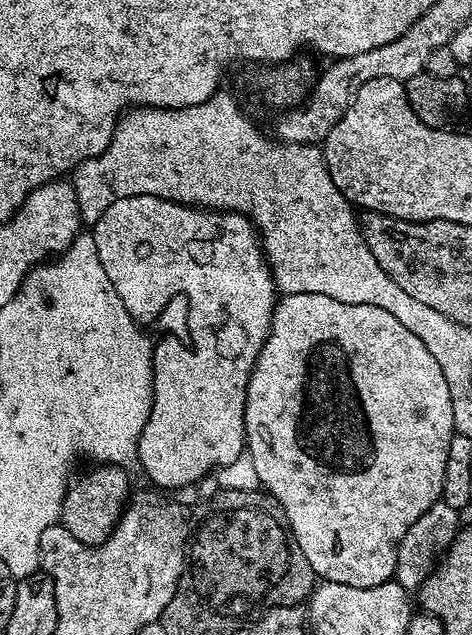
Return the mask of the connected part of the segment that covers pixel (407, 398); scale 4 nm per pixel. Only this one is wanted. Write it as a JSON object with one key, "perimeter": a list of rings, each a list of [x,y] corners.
{"perimeter":[[[327,294],[282,295],[274,303],[269,333],[259,350],[245,395],[245,447],[255,464],[260,487],[283,506],[295,542],[299,542],[299,550],[303,550],[307,562],[311,562],[314,577],[331,584],[360,588],[387,584],[394,579],[398,542],[423,515],[423,510],[441,500],[443,470],[447,470],[447,450],[451,450],[453,435],[451,390],[447,378],[443,378],[443,370],[432,347],[410,325],[379,306],[339,302],[327,298]]]}

